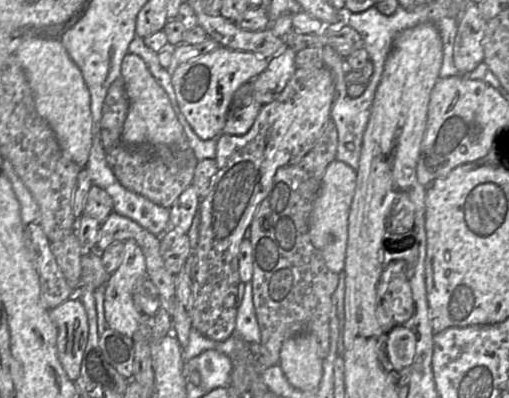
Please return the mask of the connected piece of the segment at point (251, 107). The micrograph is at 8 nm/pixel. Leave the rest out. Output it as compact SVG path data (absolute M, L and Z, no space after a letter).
M252 81L244 83L233 96L222 133L237 136L246 134L254 124L261 107L254 98Z

